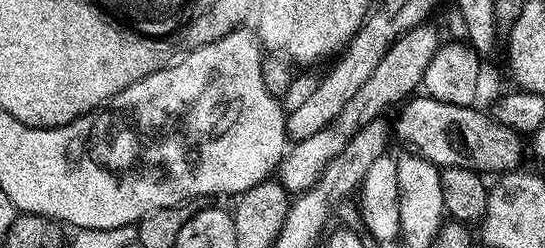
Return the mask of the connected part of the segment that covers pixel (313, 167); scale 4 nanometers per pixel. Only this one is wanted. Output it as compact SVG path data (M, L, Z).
M429 23L418 25L417 28L408 29L401 34L387 51L387 55L383 55L379 67L371 71L371 79L367 79L367 83L363 83L363 87L359 87L359 91L351 95L351 103L347 103L347 107L339 111L339 115L330 125L323 127L323 131L315 131L311 139L294 141L288 146L279 166L279 180L290 195L302 194L312 188L323 176L329 161L343 151L357 131L371 123L373 118L382 116L388 105L393 105L396 101L404 102L422 88L427 67L439 48L437 33L431 26Z

